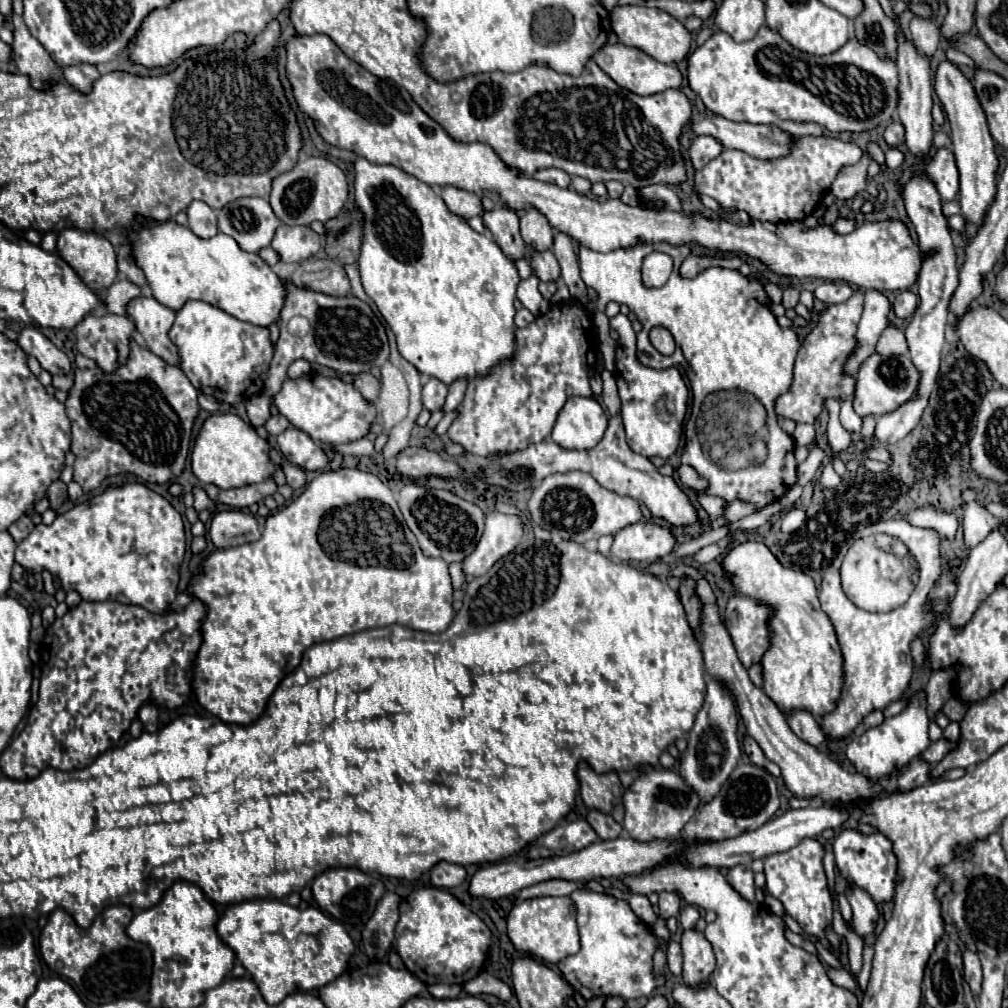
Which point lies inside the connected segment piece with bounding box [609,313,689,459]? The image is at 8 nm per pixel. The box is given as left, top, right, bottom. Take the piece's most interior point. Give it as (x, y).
(653, 403)

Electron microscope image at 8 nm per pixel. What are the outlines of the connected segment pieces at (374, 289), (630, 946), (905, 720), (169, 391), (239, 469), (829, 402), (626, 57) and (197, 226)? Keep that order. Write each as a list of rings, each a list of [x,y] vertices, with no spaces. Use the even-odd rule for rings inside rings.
[[[357,159],[355,163],[355,203],[357,207],[365,213],[365,229],[363,229],[363,245],[361,245],[361,255],[359,255],[359,271],[361,271],[361,281],[363,281],[363,289],[365,293],[373,299],[373,303],[377,305],[379,313],[383,315],[383,319],[389,323],[391,331],[395,333],[397,339],[397,347],[399,353],[419,371],[425,375],[431,375],[435,379],[439,379],[445,385],[451,385],[453,381],[459,379],[475,379],[475,377],[485,377],[491,373],[491,369],[507,359],[511,359],[515,355],[515,299],[517,299],[517,285],[519,285],[519,273],[517,267],[513,265],[511,259],[507,259],[507,255],[501,251],[501,247],[487,239],[485,235],[473,231],[463,217],[451,213],[445,205],[445,201],[423,181],[407,175],[405,171],[393,167],[393,165],[375,165],[369,163],[367,159]]]
[[[579,889],[579,891],[573,891],[569,897],[577,909],[577,927],[579,927],[579,935],[581,935],[581,949],[577,955],[571,955],[557,963],[561,975],[567,979],[567,983],[571,983],[571,987],[579,995],[585,993],[587,999],[599,997],[599,995],[619,995],[629,1001],[629,999],[653,995],[653,991],[665,983],[665,975],[657,973],[653,969],[653,953],[659,947],[659,939],[649,929],[649,925],[645,921],[641,921],[625,901],[615,899],[613,895]]]
[[[921,689],[911,695],[909,703],[899,715],[885,719],[881,725],[865,731],[861,737],[853,737],[851,743],[847,745],[847,757],[855,765],[855,769],[869,779],[881,779],[887,773],[895,775],[903,765],[907,765],[921,751],[925,751],[925,747],[929,745],[927,729],[929,729],[927,697],[925,691]]]
[[[131,341],[129,361],[113,373],[105,373],[99,367],[75,369],[73,387],[67,393],[65,407],[71,421],[71,453],[75,455],[73,481],[79,483],[85,493],[97,489],[103,479],[111,475],[131,473],[149,485],[169,485],[183,473],[193,423],[199,415],[197,389],[179,367],[171,367],[151,351],[141,349],[137,341]]]
[[[233,413],[211,415],[203,423],[203,429],[199,431],[199,437],[195,441],[191,453],[191,467],[201,483],[213,483],[221,489],[245,487],[251,483],[261,483],[263,479],[267,479],[267,475],[273,477],[273,473],[279,469],[279,465],[271,461],[269,449],[269,441],[261,439],[255,429],[241,417]]]
[[[825,399],[825,407],[829,411],[829,425],[827,425],[827,443],[831,449],[831,459],[839,459],[839,455],[849,449],[851,435],[839,423],[839,403],[835,399]]]
[[[615,43],[615,45],[603,45],[595,55],[593,61],[615,81],[619,83],[619,87],[637,93],[637,95],[655,95],[667,89],[677,89],[681,85],[681,73],[675,65],[667,65],[661,63],[653,57],[649,57],[645,51],[637,49],[637,47],[627,47],[623,43]]]
[[[193,201],[187,207],[187,217],[189,217],[189,229],[201,237],[209,239],[217,235],[217,213],[203,201]]]

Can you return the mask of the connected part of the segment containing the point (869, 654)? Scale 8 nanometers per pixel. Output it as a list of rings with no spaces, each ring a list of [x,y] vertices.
[[[903,519],[887,521],[887,533],[901,539],[919,563],[921,577],[905,605],[889,613],[869,613],[859,609],[843,593],[841,581],[839,581],[839,565],[833,565],[833,563],[827,567],[821,581],[819,601],[835,627],[835,633],[843,651],[843,659],[845,659],[843,663],[845,685],[841,691],[841,699],[837,703],[837,709],[821,719],[821,729],[827,733],[829,739],[851,735],[865,715],[869,715],[875,709],[885,709],[889,703],[903,697],[913,675],[913,657],[907,657],[911,651],[909,649],[911,641],[915,641],[917,637],[923,637],[937,619],[937,615],[931,611],[931,605],[929,605],[929,593],[935,589],[935,583],[943,573],[939,533],[935,529],[911,527]]]

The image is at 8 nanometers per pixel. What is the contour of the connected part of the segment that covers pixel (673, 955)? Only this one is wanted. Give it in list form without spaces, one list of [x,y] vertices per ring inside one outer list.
[[[669,941],[669,945],[667,945],[667,967],[675,977],[681,977],[683,957],[681,957],[681,947],[675,941]]]

